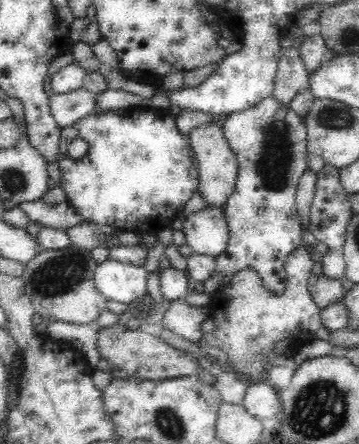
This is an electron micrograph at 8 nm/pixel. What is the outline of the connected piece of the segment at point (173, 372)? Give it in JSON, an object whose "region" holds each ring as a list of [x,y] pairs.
{"region":[[[113,325],[98,329],[96,335],[96,348],[100,358],[107,360],[112,365],[126,370],[130,377],[143,380],[169,379],[199,373],[205,365],[189,360],[189,356],[175,352],[168,343],[160,337],[150,335],[140,330],[130,330],[122,325]]]}

